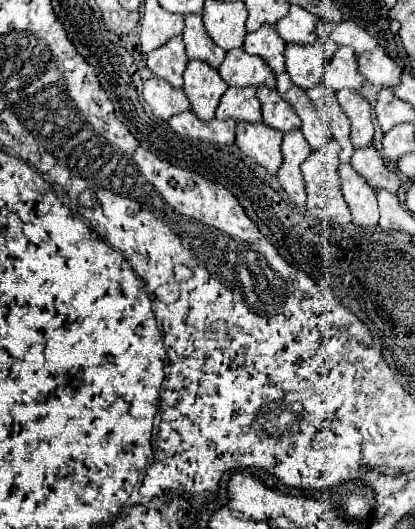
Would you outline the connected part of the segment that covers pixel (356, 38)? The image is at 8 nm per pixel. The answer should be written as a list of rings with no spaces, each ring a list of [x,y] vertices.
[[[342,22],[342,24],[336,24],[332,28],[332,34],[330,38],[338,44],[338,46],[352,46],[356,54],[362,54],[362,52],[372,52],[378,42],[360,26],[356,26],[354,22]]]

